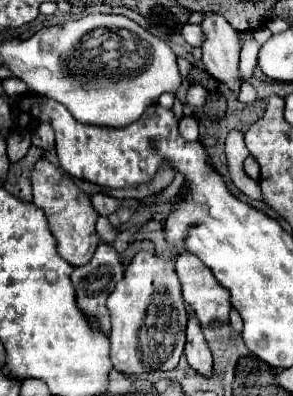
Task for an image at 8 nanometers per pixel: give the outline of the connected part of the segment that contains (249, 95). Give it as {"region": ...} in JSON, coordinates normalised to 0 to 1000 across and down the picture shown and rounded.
{"region":[[[829,207],[819,222],[816,253],[829,260],[863,263],[877,255],[877,230],[850,210]]]}

